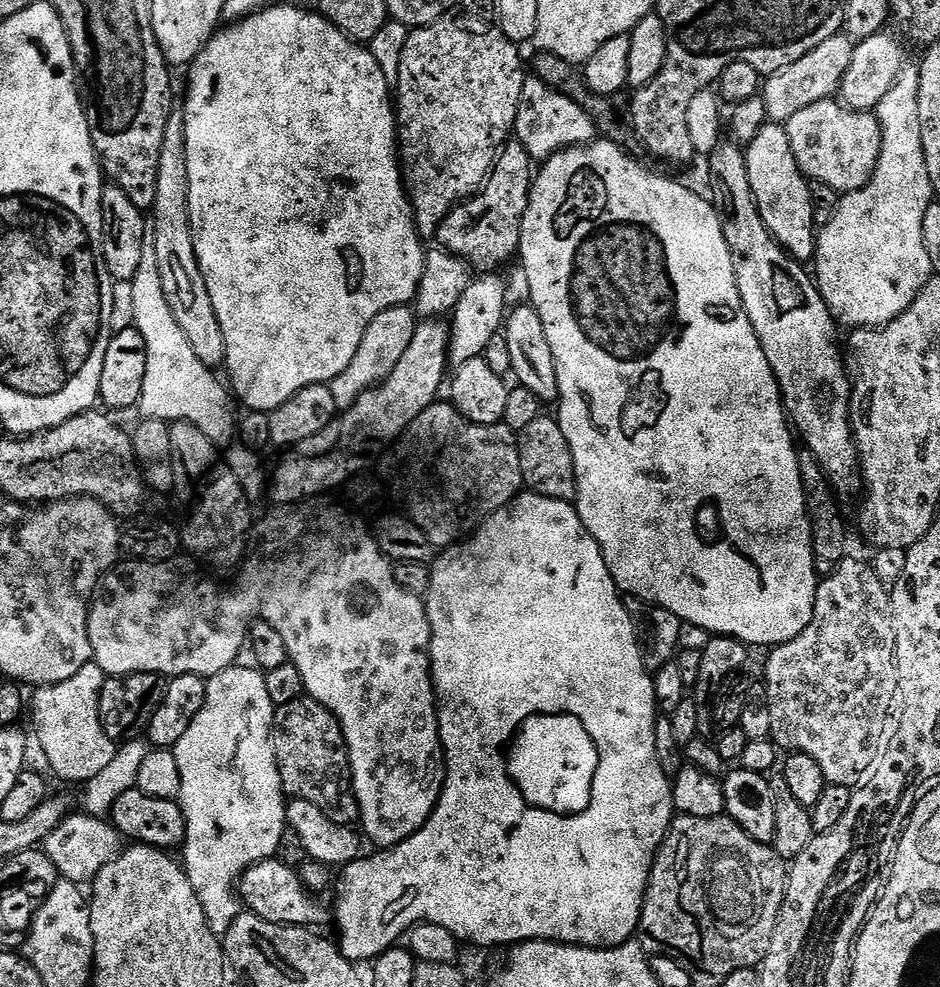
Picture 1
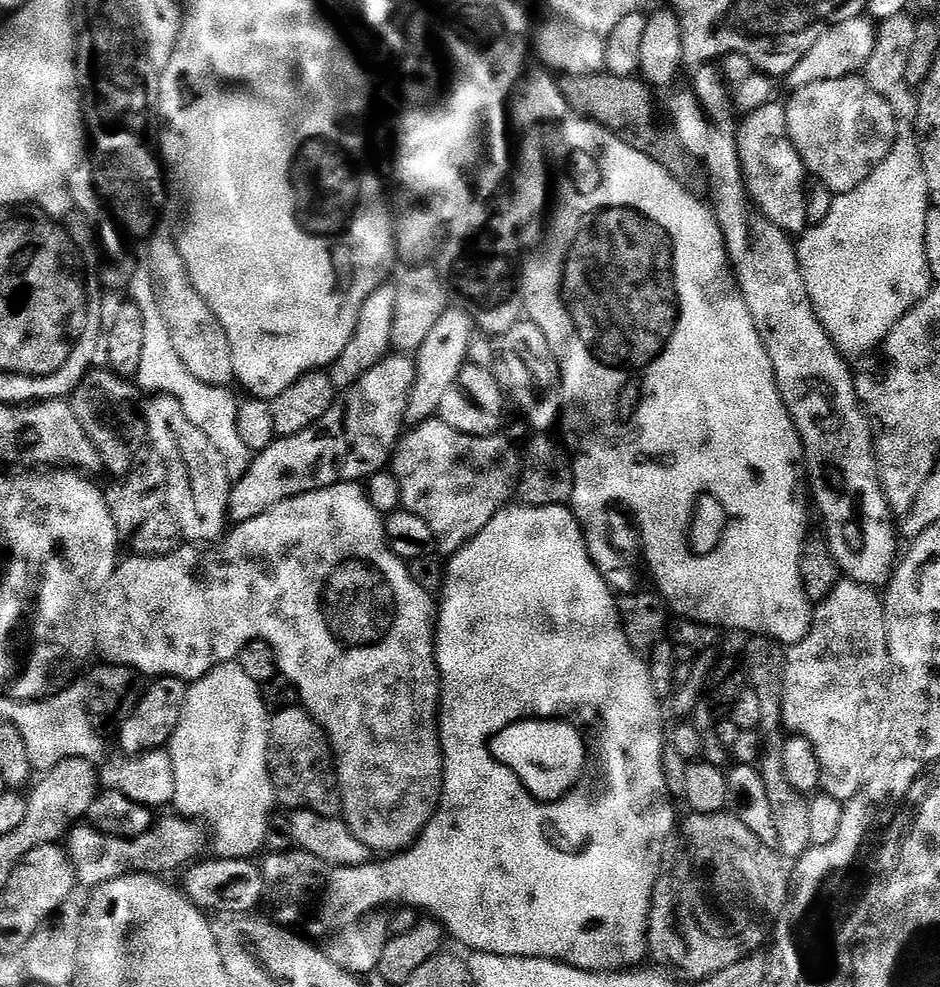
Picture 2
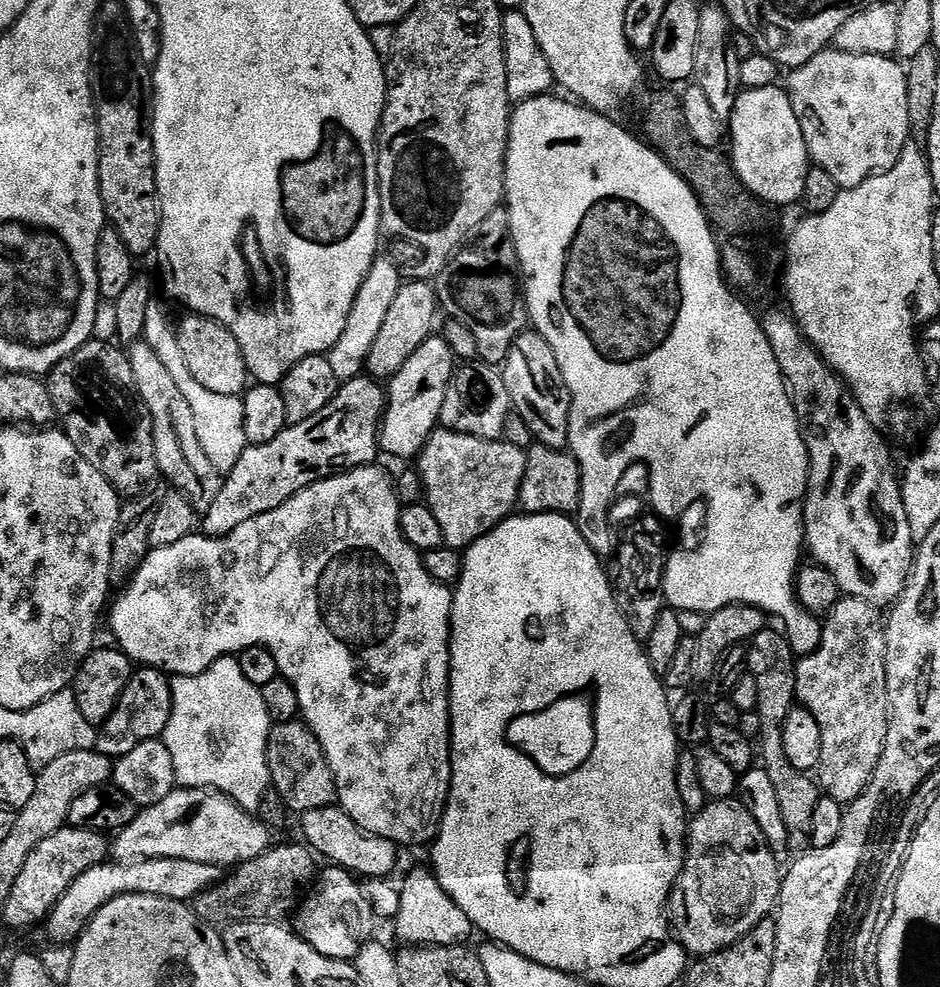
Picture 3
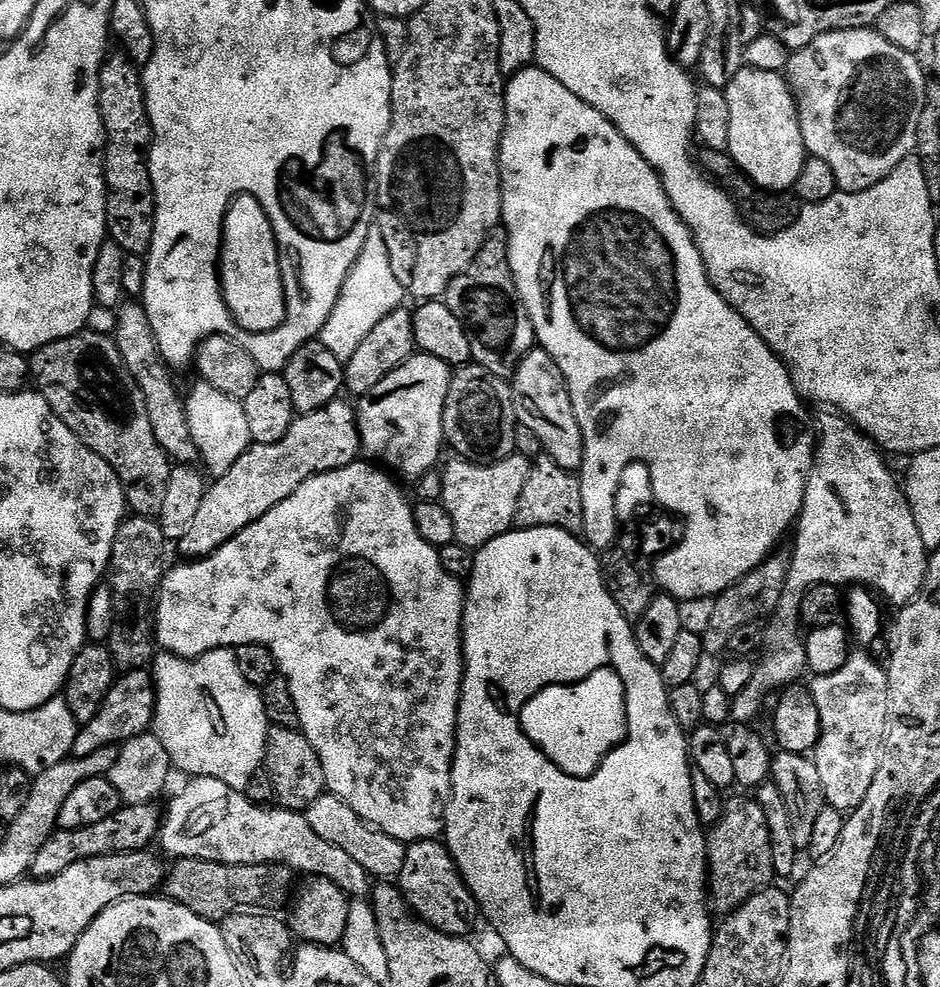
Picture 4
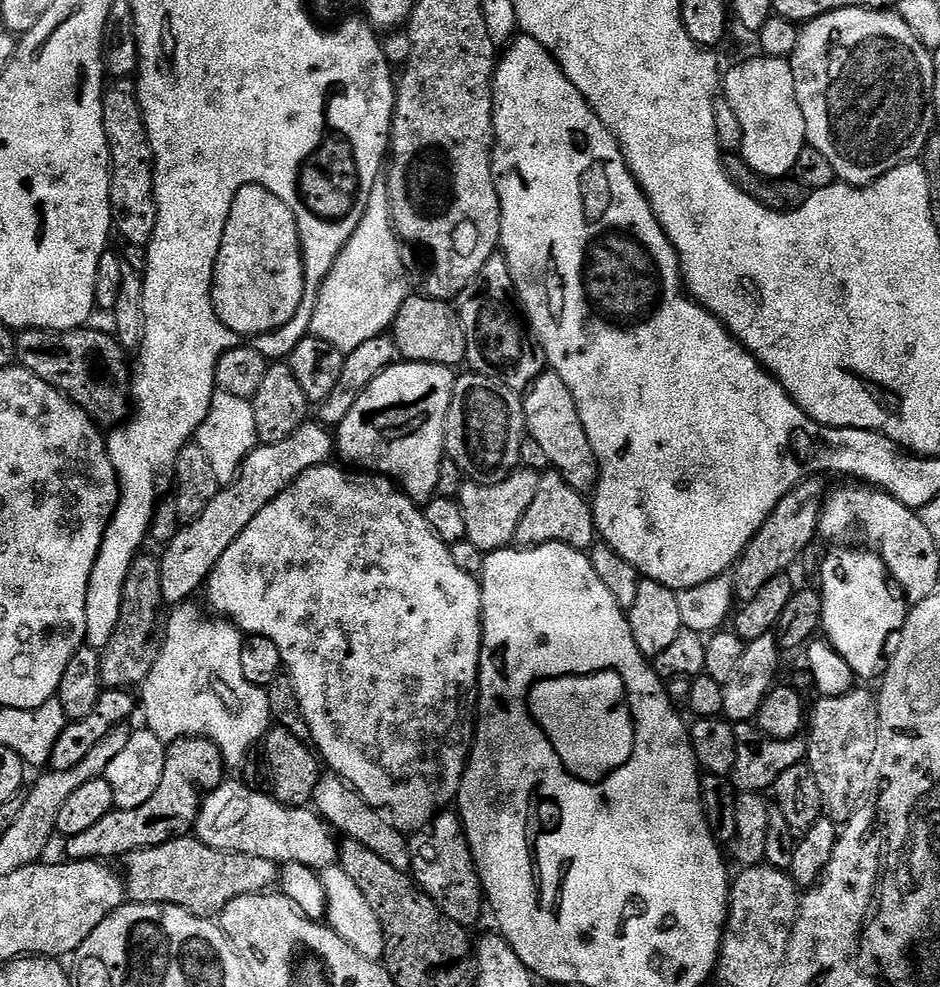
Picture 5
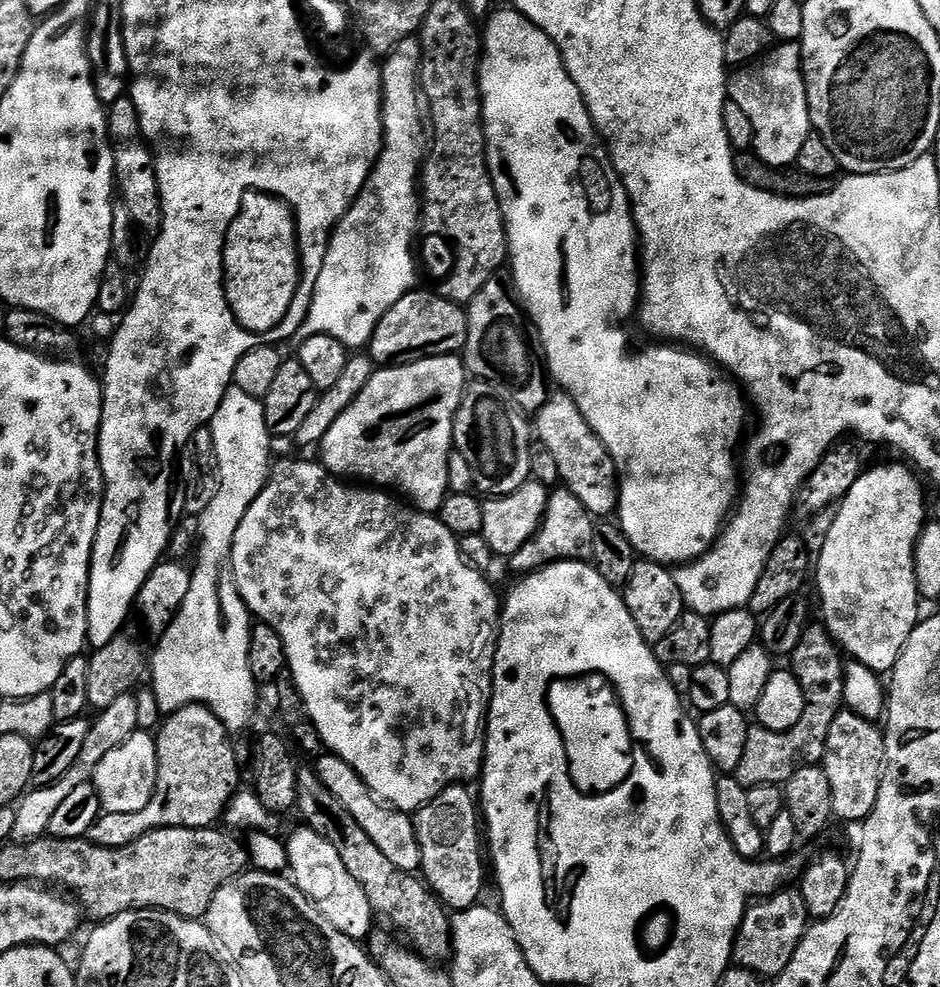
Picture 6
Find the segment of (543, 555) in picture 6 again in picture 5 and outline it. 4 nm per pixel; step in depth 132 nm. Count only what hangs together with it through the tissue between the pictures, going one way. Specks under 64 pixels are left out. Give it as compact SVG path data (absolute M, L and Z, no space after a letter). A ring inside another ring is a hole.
M555 470L543 473L538 482L538 494L534 494L534 502L530 502L526 514L522 514L522 522L518 522L515 543L521 548L536 548L539 544L569 544L571 548L588 550L597 540L596 518L585 493L574 490L574 486L570 486L570 482L566 482L566 478L562 478Z

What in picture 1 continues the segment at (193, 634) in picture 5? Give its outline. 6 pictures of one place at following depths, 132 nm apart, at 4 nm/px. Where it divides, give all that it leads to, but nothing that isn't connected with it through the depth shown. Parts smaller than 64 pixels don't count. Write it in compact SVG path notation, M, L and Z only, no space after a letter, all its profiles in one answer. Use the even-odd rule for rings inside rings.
M229 666L223 668L207 681L208 689L206 690L206 698L204 699L202 710L198 710L194 722L190 722L186 734L182 734L182 738L178 738L174 749L176 761L178 762L178 774L180 775L178 803L184 815L184 821L186 822L186 834L184 835L182 845L182 853L184 852L182 867L186 878L190 882L190 886L194 890L194 894L198 898L198 902L202 906L210 930L218 938L225 936L232 923L242 915L242 905L237 888L238 881L243 876L244 871L258 862L273 859L278 850L278 846L286 839L286 797L284 787L280 782L276 759L272 753L272 713L274 711L274 705L270 702L270 694L266 694L264 672L252 666L249 666L249 668L236 667Z

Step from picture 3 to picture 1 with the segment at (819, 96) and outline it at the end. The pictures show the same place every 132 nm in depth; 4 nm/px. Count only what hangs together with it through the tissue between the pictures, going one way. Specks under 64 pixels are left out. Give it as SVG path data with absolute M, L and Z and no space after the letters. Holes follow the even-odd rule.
M829 98L798 110L794 118L786 121L786 127L796 165L809 181L830 186L838 194L866 187L880 157L880 124L875 115L851 112Z

